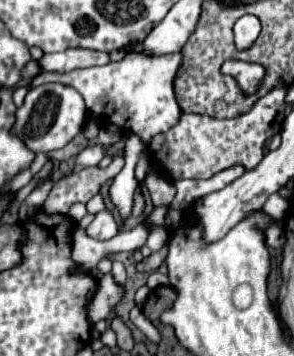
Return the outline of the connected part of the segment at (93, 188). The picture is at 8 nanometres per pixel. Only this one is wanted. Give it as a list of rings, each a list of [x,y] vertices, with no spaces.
[[[115,156],[113,162],[109,164],[109,168],[105,168],[105,170],[93,166],[93,168],[83,168],[79,172],[59,178],[55,182],[49,198],[45,200],[43,210],[49,214],[55,214],[55,212],[67,214],[75,202],[91,200],[99,192],[103,182],[107,182],[109,178],[113,178],[121,172],[123,164],[125,164],[123,156]]]

